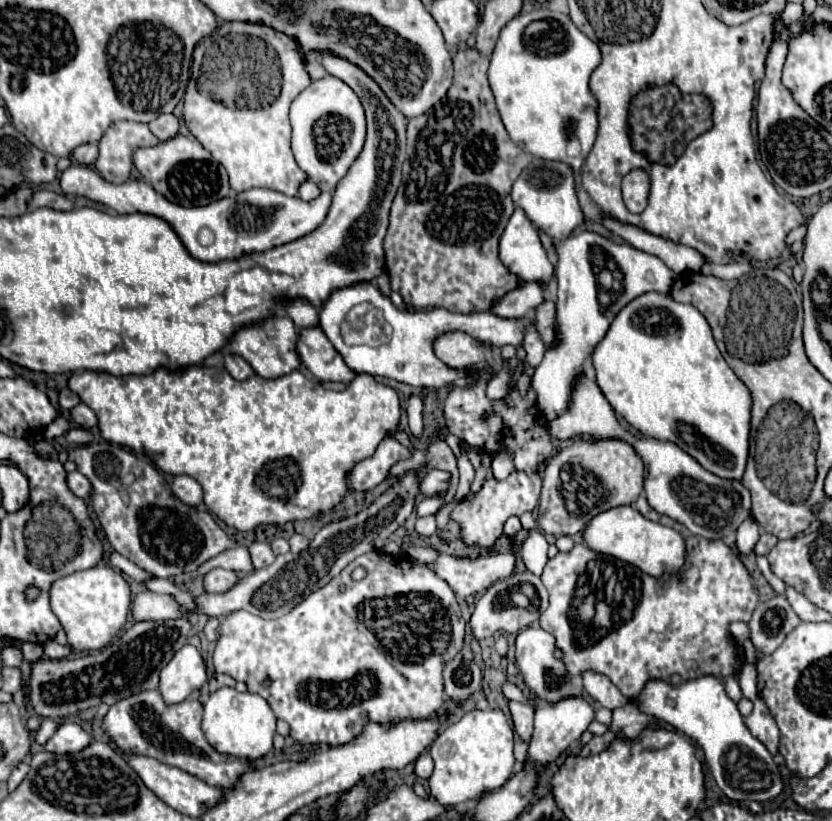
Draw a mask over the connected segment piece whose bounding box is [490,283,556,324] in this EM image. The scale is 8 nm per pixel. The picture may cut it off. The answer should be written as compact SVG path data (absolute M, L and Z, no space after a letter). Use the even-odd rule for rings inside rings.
M524 283L522 287L510 291L504 295L490 311L494 315L502 315L502 319L520 319L528 311L536 309L534 324L538 324L550 311L554 311L556 305L552 301L544 301L544 289L538 283Z

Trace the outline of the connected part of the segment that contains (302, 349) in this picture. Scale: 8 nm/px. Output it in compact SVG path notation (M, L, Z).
M304 327L296 341L296 353L304 369L308 369L318 381L342 381L348 383L354 371L346 367L342 355L332 347L320 327Z

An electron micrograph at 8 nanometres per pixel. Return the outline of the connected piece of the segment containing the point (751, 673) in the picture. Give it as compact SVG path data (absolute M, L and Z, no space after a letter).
M744 665L740 669L740 689L742 689L742 695L750 701L754 701L758 697L758 691L756 691L756 667L754 665Z

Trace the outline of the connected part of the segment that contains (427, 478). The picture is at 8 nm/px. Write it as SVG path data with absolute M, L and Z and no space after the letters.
M426 471L420 479L420 495L434 497L448 487L450 473L448 471Z

